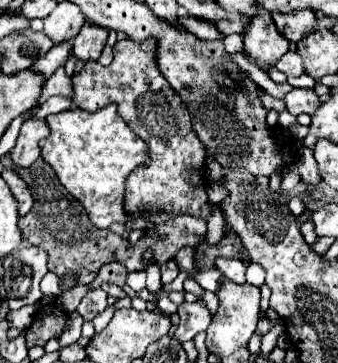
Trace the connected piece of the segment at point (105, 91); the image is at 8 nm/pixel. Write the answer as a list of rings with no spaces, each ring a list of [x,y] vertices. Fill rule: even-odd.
[[[117,41],[113,53],[115,59],[109,67],[102,66],[98,61],[88,61],[85,69],[73,77],[73,103],[85,111],[97,111],[109,103],[117,103],[119,115],[149,147],[149,163],[137,167],[127,177],[127,217],[145,219],[149,223],[143,231],[145,235],[153,225],[161,225],[177,215],[187,213],[209,219],[211,209],[205,185],[205,149],[191,127],[187,105],[173,91],[173,87],[169,87],[167,79],[161,77],[155,61],[155,41]]]

